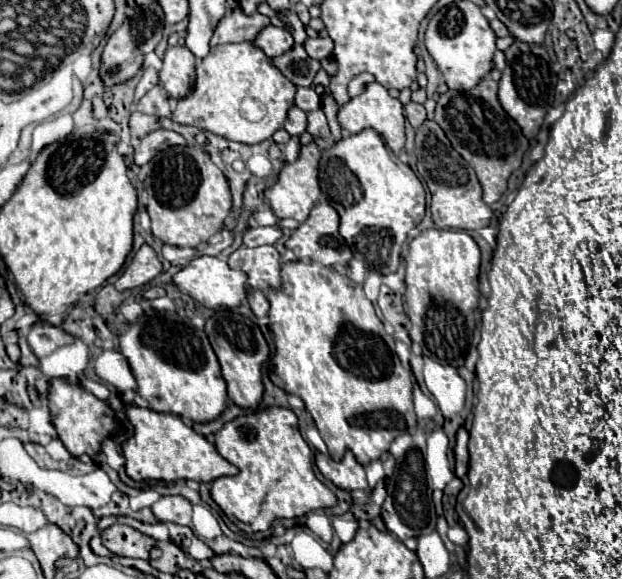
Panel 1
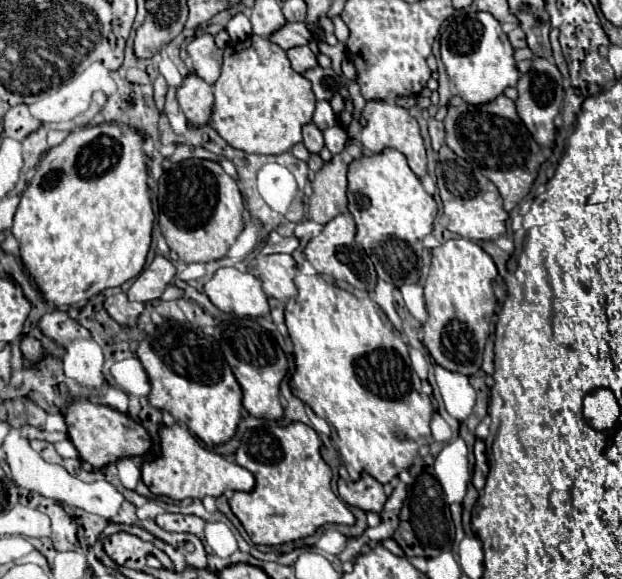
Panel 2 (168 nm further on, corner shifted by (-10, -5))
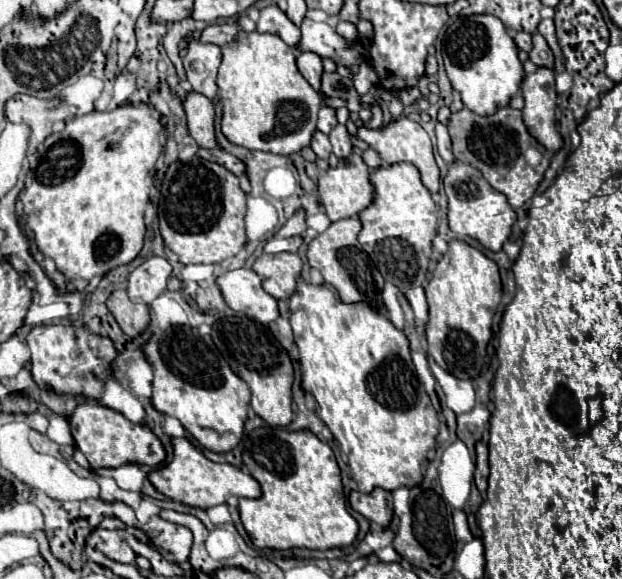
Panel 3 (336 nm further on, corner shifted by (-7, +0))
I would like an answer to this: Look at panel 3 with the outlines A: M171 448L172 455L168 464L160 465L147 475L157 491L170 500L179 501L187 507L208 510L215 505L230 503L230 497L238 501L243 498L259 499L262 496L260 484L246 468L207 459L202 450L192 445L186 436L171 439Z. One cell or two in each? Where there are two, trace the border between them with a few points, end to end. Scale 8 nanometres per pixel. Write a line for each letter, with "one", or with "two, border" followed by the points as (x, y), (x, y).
A: one

